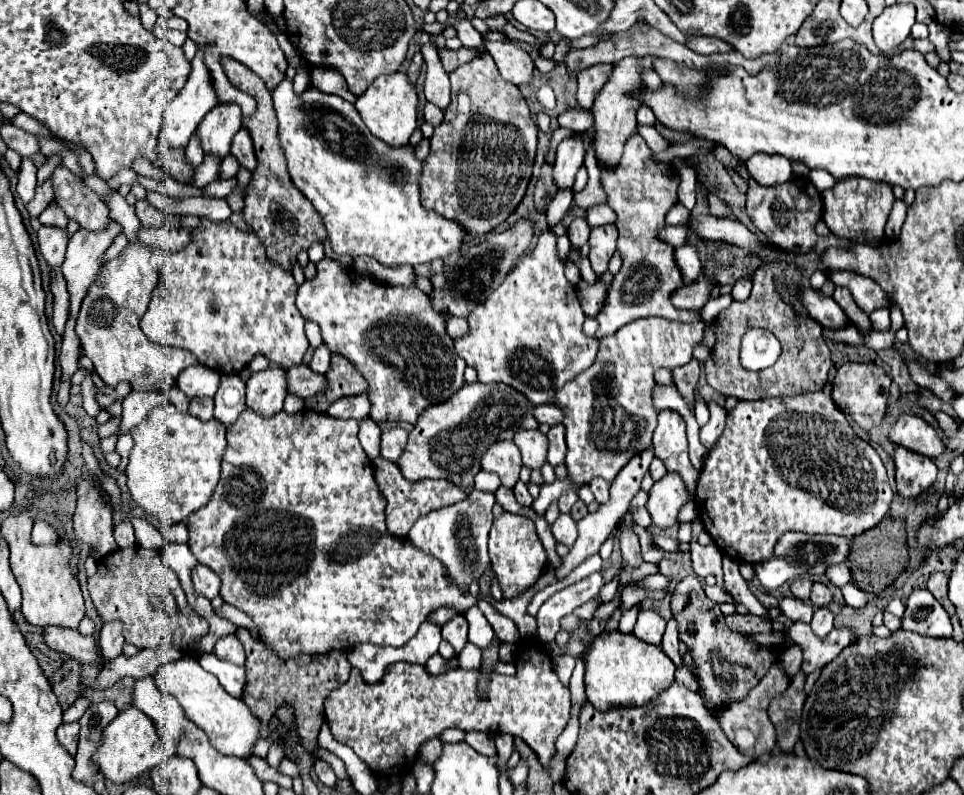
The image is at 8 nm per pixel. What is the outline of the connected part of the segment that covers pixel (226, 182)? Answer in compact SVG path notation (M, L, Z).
M220 178L220 182L212 182L204 188L204 196L212 198L226 198L238 186L236 178Z

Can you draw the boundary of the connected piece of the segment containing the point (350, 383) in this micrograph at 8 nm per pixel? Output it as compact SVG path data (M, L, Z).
M332 354L332 362L330 368L326 372L326 378L330 382L328 390L324 390L324 394L320 394L318 398L322 398L322 402L306 402L306 408L318 410L318 412L326 412L326 408L342 398L342 396L354 396L354 394L362 394L368 384L364 380L364 376L358 372L358 368L354 364L350 364L350 360L342 358L340 354Z

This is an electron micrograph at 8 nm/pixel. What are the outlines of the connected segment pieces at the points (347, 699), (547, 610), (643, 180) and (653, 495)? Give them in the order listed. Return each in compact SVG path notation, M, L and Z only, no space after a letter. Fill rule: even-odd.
M526 644L520 645L516 656L516 674L504 676L504 674L490 674L488 690L484 696L480 696L478 680L482 676L480 670L466 670L466 668L452 668L440 676L432 676L426 672L420 664L410 662L394 662L386 668L380 682L368 684L362 674L358 674L358 668L352 668L350 678L338 686L326 698L324 714L326 722L334 734L334 738L340 744L350 746L368 766L374 774L404 774L408 772L414 762L418 760L418 748L430 740L440 736L446 728L460 728L460 730L480 730L490 734L510 734L522 738L540 758L540 762L546 766L550 758L554 756L554 742L564 730L568 718L570 718L570 692L568 688L558 680L552 658L544 646L536 645L526 648Z
M594 572L588 578L566 586L564 590L556 592L550 596L538 610L536 620L538 620L538 636L542 642L552 642L556 632L560 630L560 618L570 614L576 606L588 602L590 598L598 596L600 590L604 588L604 578L602 572Z
M634 132L626 140L622 162L618 166L614 166L614 172L612 170L602 170L602 166L600 166L600 182L602 182L602 188L606 192L608 206L618 216L616 228L620 232L620 236L618 236L618 252L622 256L622 268L614 276L614 280L612 280L612 284L608 288L608 294L606 294L606 302L604 302L604 306L602 306L600 314L598 314L600 328L596 332L596 338L600 340L606 334L614 334L614 330L618 330L620 326L624 326L624 324L628 324L632 320L638 320L638 318L646 318L646 316L662 316L662 318L678 320L678 322L686 322L686 324L692 324L692 322L700 320L698 312L678 310L678 308L672 306L670 294L676 288L682 286L682 274L680 274L680 268L678 268L678 264L674 260L674 246L670 246L668 242L658 238L658 232L662 230L662 226L666 226L664 218L666 218L668 210L678 202L680 174L676 174L670 164L656 162L652 158L652 150L646 144L646 140L638 132Z
M678 474L662 476L650 490L650 500L646 504L652 522L660 528L668 528L678 522L678 512L684 504L692 502L686 484Z

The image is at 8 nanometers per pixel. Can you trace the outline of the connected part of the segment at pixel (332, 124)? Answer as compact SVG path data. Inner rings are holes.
M284 78L272 92L272 98L292 182L322 214L322 220L330 234L332 250L336 254L370 256L386 266L416 266L430 264L436 258L448 258L450 254L460 252L460 248L464 246L464 238L468 236L466 228L460 222L442 218L440 214L434 214L434 210L426 210L420 204L422 160L416 158L412 144L398 146L398 150L392 150L392 146L386 146L386 142L374 138L366 130L366 124L360 120L360 114L354 104L346 102L336 94L324 94L314 86L304 90L302 96L294 96L292 80ZM324 134L334 134L334 140Z

